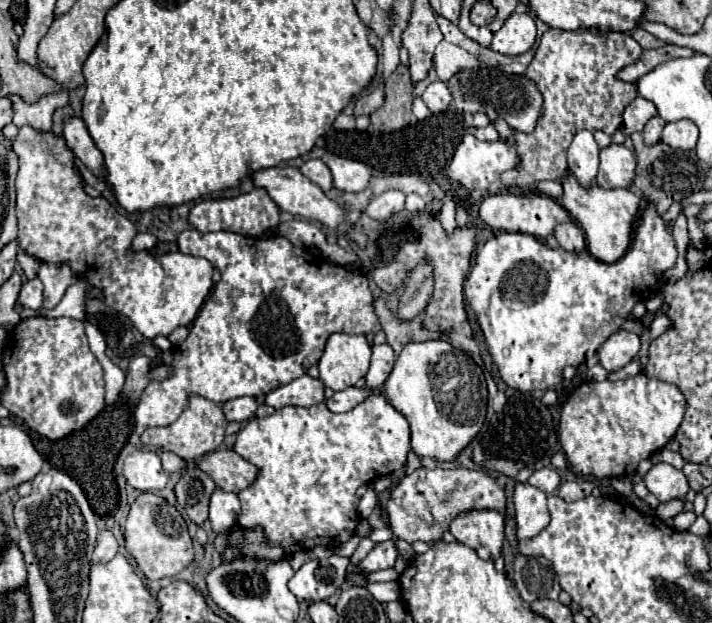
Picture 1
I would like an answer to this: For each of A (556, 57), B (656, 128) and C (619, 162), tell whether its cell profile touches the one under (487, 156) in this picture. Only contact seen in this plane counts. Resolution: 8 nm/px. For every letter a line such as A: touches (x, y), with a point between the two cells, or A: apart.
A: touches (512, 166)
B: apart
C: apart

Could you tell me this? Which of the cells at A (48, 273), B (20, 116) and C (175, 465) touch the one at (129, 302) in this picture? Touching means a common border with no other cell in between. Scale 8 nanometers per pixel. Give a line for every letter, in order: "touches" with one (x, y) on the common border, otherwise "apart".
A: touches (65, 264)
B: touches (35, 128)
C: apart

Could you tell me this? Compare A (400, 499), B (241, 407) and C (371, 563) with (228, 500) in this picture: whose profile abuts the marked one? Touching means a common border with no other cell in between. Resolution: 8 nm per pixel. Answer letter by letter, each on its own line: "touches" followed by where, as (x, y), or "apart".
A: apart
B: apart
C: apart

